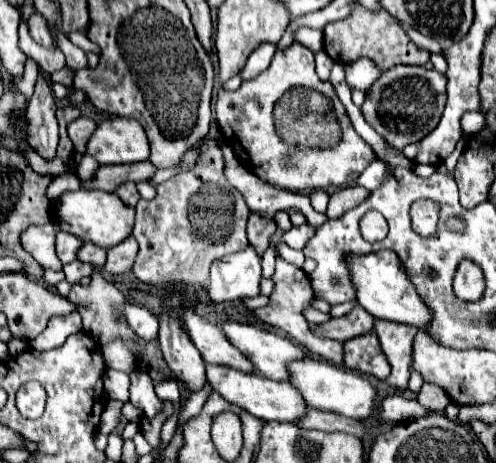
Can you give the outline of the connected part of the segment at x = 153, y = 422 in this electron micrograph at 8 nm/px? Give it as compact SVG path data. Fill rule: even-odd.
M164 403L164 413L154 417L154 419L146 419L146 421L140 421L140 427L142 427L142 435L144 439L152 445L152 447L158 447L160 445L160 429L164 425L164 421L172 415L174 407L172 403Z

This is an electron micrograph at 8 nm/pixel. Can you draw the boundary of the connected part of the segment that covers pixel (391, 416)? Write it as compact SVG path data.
M398 395L386 397L380 407L380 419L384 423L398 423L404 419L416 419L416 417L426 417L432 411L424 405L420 405L416 399L404 399Z

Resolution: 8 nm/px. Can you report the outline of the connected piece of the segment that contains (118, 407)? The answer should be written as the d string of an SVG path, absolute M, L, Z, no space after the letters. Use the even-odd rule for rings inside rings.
M108 401L106 409L102 413L102 419L100 419L100 433L102 435L110 435L118 427L120 417L122 417L122 407L124 407L122 401Z

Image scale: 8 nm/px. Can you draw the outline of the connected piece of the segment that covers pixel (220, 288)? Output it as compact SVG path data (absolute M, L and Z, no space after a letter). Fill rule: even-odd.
M252 245L216 259L212 263L212 279L208 285L208 301L232 301L260 295L262 265Z

